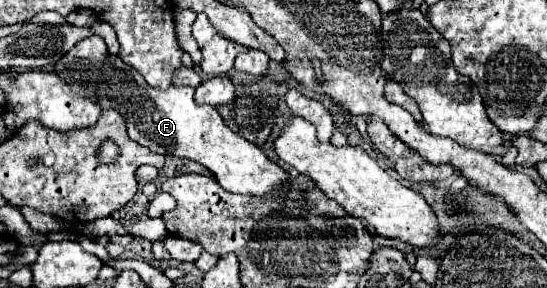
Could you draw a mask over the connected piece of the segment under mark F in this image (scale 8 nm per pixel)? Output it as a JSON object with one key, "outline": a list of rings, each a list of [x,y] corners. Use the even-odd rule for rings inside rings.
{"outline":[[[91,35],[79,41],[69,53],[65,53],[53,69],[67,85],[73,85],[83,97],[95,99],[95,103],[103,109],[117,109],[125,121],[129,137],[155,153],[177,155],[193,159],[205,165],[219,185],[231,193],[241,195],[287,195],[299,199],[297,191],[285,191],[281,187],[291,179],[291,175],[275,165],[261,147],[245,141],[237,133],[233,133],[217,109],[199,107],[193,101],[195,89],[191,87],[169,87],[167,91],[149,87],[143,75],[123,63],[119,55],[109,55],[105,41],[99,35]],[[81,85],[81,87],[77,87]]]}

